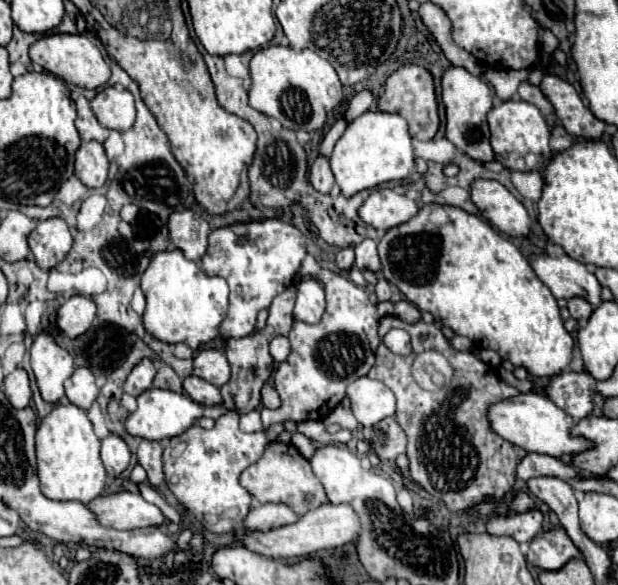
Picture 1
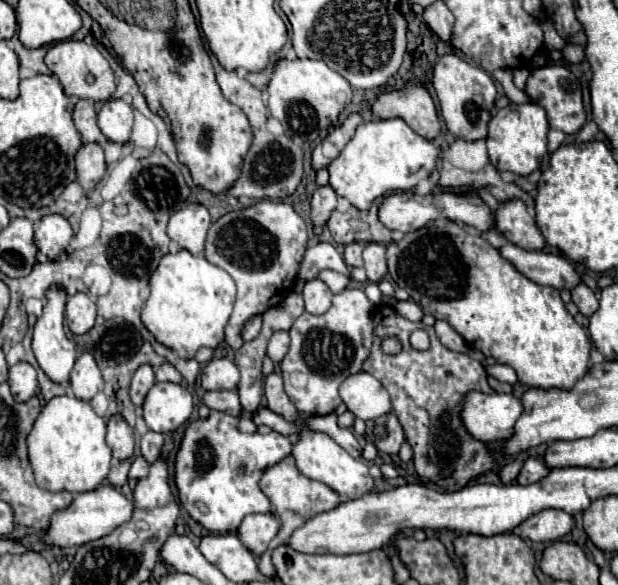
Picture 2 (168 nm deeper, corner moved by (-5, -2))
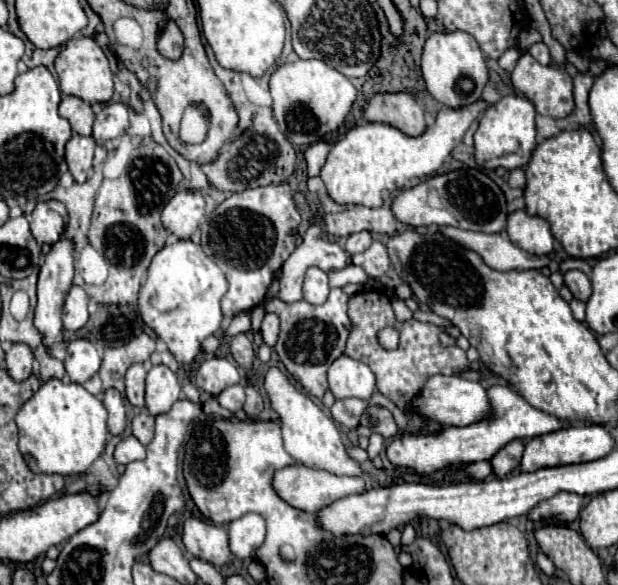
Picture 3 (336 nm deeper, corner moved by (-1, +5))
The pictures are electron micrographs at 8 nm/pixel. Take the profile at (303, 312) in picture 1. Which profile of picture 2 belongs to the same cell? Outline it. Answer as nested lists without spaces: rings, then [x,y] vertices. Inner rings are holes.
[[[310,280],[304,290],[302,290],[302,296],[304,296],[304,304],[306,304],[306,312],[310,314],[324,314],[328,312],[328,308],[332,306],[332,292],[330,288],[322,282],[322,280]]]

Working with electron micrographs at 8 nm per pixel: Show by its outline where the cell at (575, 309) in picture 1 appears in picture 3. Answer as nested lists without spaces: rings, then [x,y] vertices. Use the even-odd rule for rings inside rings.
[[[572,269],[572,271],[566,271],[564,273],[564,283],[566,287],[572,291],[572,295],[580,301],[588,301],[588,297],[592,295],[592,287],[590,287],[590,279],[578,271],[578,269]]]

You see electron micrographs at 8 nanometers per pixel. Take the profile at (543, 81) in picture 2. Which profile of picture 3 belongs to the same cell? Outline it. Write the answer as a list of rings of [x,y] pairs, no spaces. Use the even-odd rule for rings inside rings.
[[[522,53],[514,71],[512,71],[512,85],[520,89],[536,107],[540,115],[550,115],[554,119],[566,117],[574,109],[574,97],[572,97],[572,79],[570,75],[556,67],[556,65],[540,65],[530,53]]]

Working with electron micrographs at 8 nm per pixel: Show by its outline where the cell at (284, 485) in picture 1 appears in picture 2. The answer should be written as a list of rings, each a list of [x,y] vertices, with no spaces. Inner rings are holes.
[[[286,456],[282,462],[274,464],[272,468],[266,468],[262,478],[260,478],[260,490],[268,496],[268,500],[272,502],[274,506],[274,512],[278,514],[278,518],[282,520],[282,528],[280,528],[280,534],[272,540],[270,544],[270,550],[274,550],[276,546],[282,546],[288,542],[290,534],[300,528],[306,520],[310,520],[312,516],[320,514],[320,512],[326,512],[326,510],[332,510],[340,504],[340,496],[330,490],[326,484],[322,482],[316,482],[316,480],[310,480],[306,478],[298,468],[296,468],[296,460],[294,456]]]

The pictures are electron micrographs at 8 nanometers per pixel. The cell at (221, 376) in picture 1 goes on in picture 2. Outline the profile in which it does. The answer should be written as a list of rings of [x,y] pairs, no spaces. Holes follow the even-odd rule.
[[[212,358],[200,374],[200,384],[204,390],[236,390],[238,368],[228,358]]]

